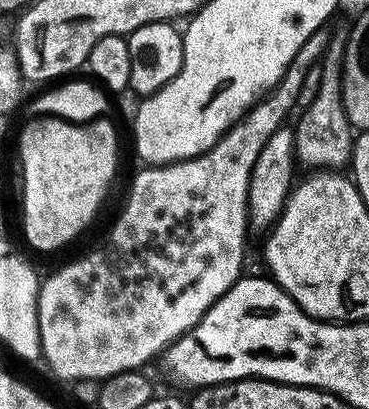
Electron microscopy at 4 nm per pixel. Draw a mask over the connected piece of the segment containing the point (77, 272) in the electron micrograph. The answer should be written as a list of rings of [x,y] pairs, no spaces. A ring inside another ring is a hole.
[[[322,31],[308,35],[308,39],[304,39],[304,47],[300,47],[300,51],[296,51],[292,63],[286,68],[284,75],[274,85],[273,89],[262,100],[257,101],[239,121],[235,121],[207,153],[201,153],[198,157],[189,157],[186,161],[175,161],[169,165],[146,167],[146,170],[135,179],[134,186],[131,187],[130,194],[126,197],[126,206],[123,207],[118,222],[110,229],[110,238],[107,239],[106,246],[103,249],[96,250],[95,253],[88,254],[87,257],[80,258],[79,261],[72,262],[71,265],[64,266],[63,269],[56,270],[47,281],[45,278],[41,282],[38,291],[38,330],[42,344],[41,360],[46,361],[47,367],[60,380],[67,381],[67,383],[98,381],[116,376],[118,373],[141,370],[145,361],[152,360],[158,352],[159,356],[163,350],[173,345],[182,334],[193,328],[194,324],[238,282],[239,277],[243,276],[242,252],[246,249],[246,225],[248,226],[252,167],[256,163],[260,151],[264,151],[264,143],[268,143],[268,139],[272,139],[276,130],[287,124],[286,116],[292,111],[295,112],[300,95],[300,86],[304,83],[304,75],[321,62],[327,40],[327,34]]]

